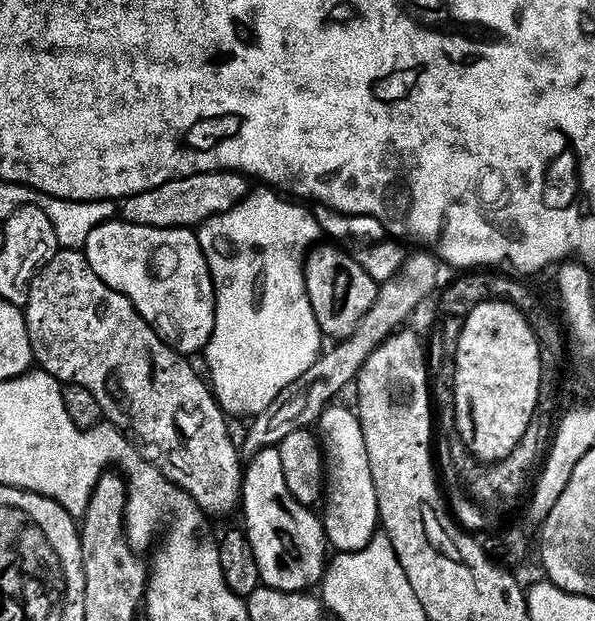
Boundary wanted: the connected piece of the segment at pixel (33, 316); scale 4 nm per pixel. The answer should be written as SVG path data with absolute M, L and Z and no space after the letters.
M65 249L55 254L55 258L41 272L35 275L35 279L31 283L31 293L27 297L25 316L27 319L27 330L29 331L31 356L34 364L42 372L48 373L50 377L56 377L64 386L76 385L77 387L85 387L85 391L89 391L93 395L93 399L97 399L97 403L101 403L104 418L114 425L120 433L129 438L131 444L139 450L143 460L148 461L153 467L157 467L178 489L184 489L208 518L227 517L230 513L238 514L240 512L243 504L245 465L239 462L241 449L238 444L235 446L235 441L231 438L231 429L227 426L227 421L229 422L228 414L224 413L221 406L219 406L210 384L204 378L202 381L199 378L198 371L187 362L190 360L184 354L175 352L170 345L167 345L159 338L155 328L140 315L137 307L133 307L133 303L128 297L113 291L105 283L101 283L101 279L97 279L93 267L89 267L86 252L78 249Z

